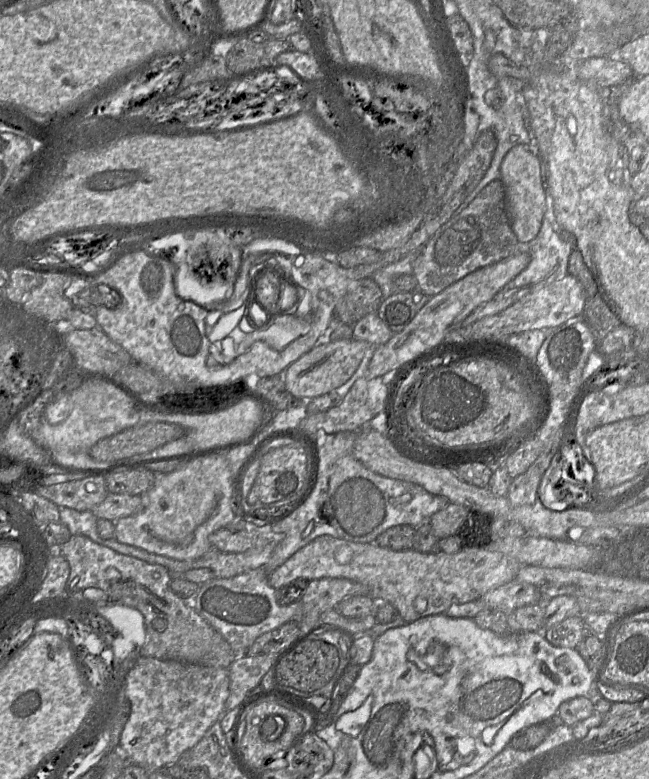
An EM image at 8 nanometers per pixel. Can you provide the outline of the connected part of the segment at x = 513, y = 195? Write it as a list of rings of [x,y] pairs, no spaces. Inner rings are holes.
[[[517,145],[505,156],[501,164],[501,182],[506,192],[506,211],[510,226],[521,245],[532,241],[541,228],[546,212],[546,194],[541,177],[541,163],[528,145]]]

